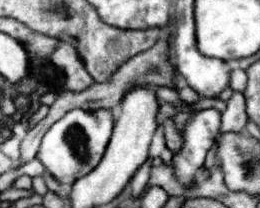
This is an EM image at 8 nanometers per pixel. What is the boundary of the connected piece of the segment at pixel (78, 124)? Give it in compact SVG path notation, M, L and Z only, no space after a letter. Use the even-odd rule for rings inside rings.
M71 109L45 133L37 159L59 183L71 185L75 179L87 175L97 167L111 139L111 129L113 129L113 113L109 109L97 109L97 111Z

